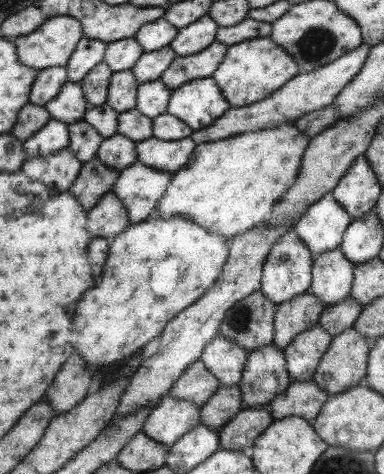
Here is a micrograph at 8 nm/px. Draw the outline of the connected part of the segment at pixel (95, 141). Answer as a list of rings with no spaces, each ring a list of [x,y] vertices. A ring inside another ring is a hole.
[[[83,121],[67,125],[69,144],[67,150],[78,162],[88,162],[97,155],[97,149],[103,141],[98,132]]]

